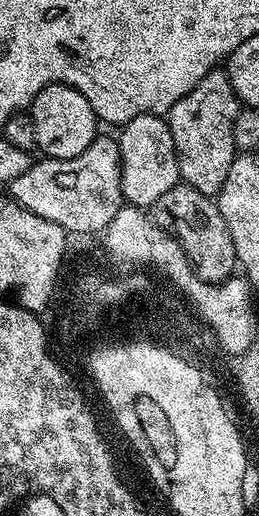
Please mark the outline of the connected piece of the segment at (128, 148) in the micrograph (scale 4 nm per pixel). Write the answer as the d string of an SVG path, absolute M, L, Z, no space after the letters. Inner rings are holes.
M159 114L134 116L134 120L123 123L119 130L120 175L125 203L141 208L155 207L158 196L166 196L166 192L181 181L174 136L170 136L167 117Z

